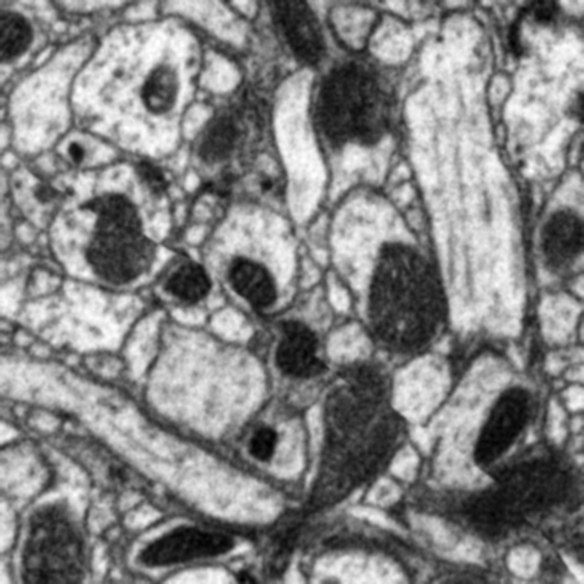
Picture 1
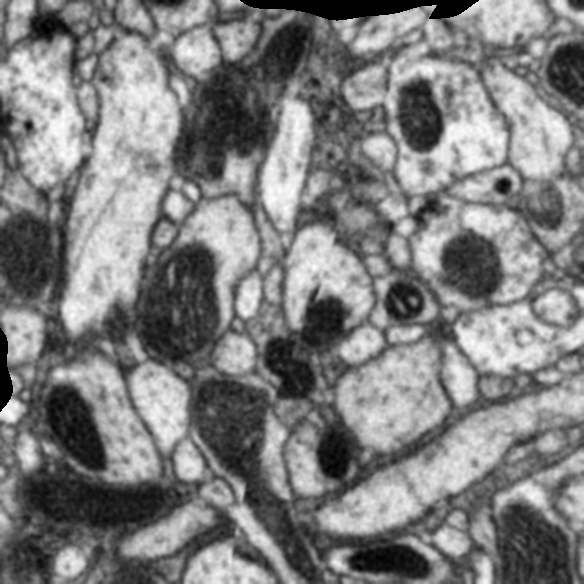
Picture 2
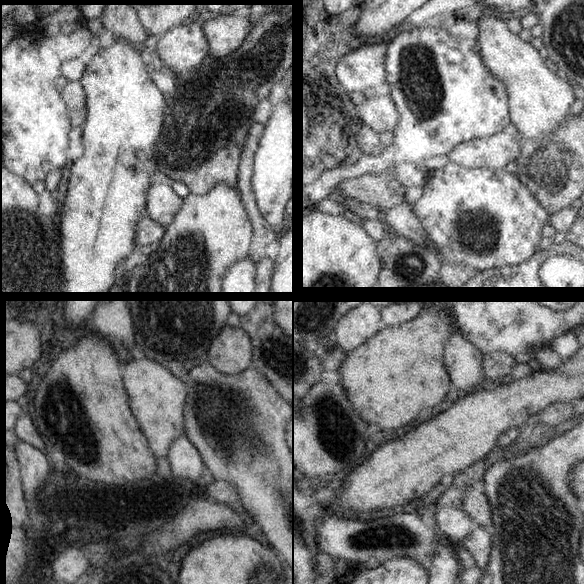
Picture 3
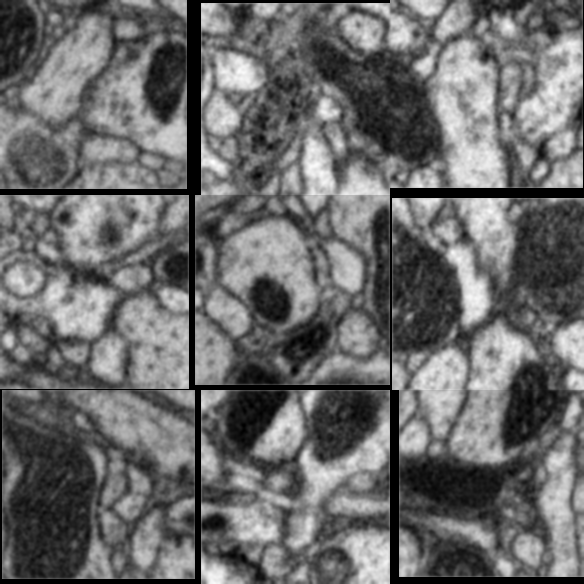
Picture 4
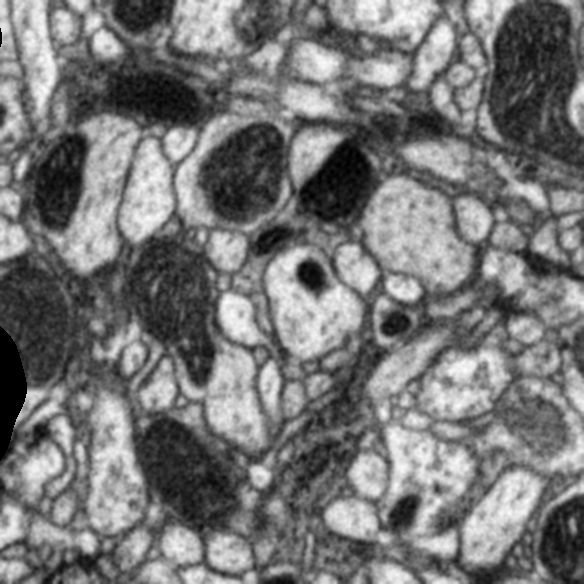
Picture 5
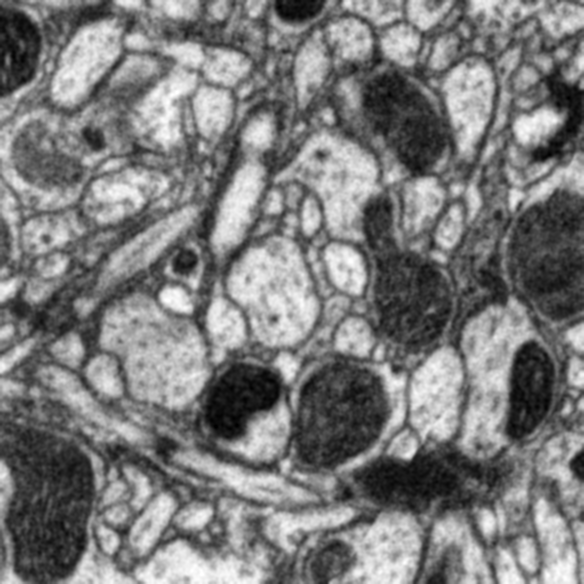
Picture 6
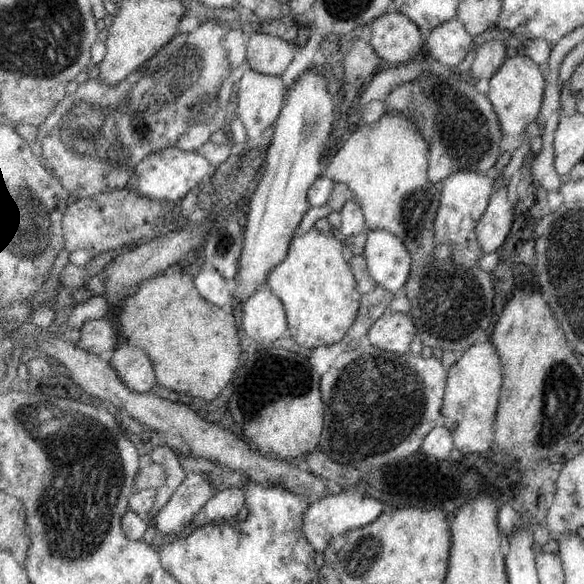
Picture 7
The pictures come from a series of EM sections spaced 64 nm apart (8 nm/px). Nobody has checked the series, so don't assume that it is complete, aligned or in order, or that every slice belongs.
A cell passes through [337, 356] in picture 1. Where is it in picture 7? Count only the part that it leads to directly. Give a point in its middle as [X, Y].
[395, 332]

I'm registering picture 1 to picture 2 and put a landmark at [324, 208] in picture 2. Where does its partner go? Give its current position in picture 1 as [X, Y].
[262, 192]

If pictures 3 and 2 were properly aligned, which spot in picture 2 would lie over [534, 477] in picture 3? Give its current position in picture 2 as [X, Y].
[533, 498]

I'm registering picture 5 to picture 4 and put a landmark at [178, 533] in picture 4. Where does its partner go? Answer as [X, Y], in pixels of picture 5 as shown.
[407, 46]

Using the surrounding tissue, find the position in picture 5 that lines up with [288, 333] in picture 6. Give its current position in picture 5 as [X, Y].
[292, 257]

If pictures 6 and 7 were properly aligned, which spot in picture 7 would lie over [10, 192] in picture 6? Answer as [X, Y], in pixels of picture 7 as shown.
[53, 177]

